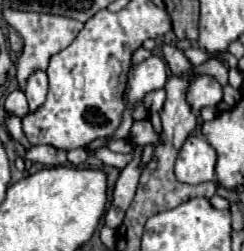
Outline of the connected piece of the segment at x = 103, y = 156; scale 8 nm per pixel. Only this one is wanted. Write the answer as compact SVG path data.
M133 145L133 151L131 151L131 153L113 153L113 151L109 151L107 147L101 147L101 149L97 151L97 157L99 157L105 165L109 165L109 167L125 169L125 167L133 161L133 157L135 157L135 145Z

